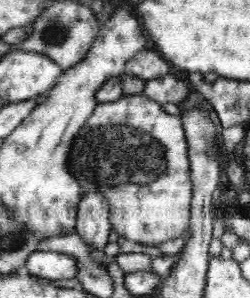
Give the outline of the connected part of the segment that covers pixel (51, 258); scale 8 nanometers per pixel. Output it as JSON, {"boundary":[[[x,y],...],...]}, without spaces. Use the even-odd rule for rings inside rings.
{"boundary":[[[38,250],[30,254],[26,261],[22,271],[48,281],[75,278],[79,268],[76,258],[56,251]]]}

